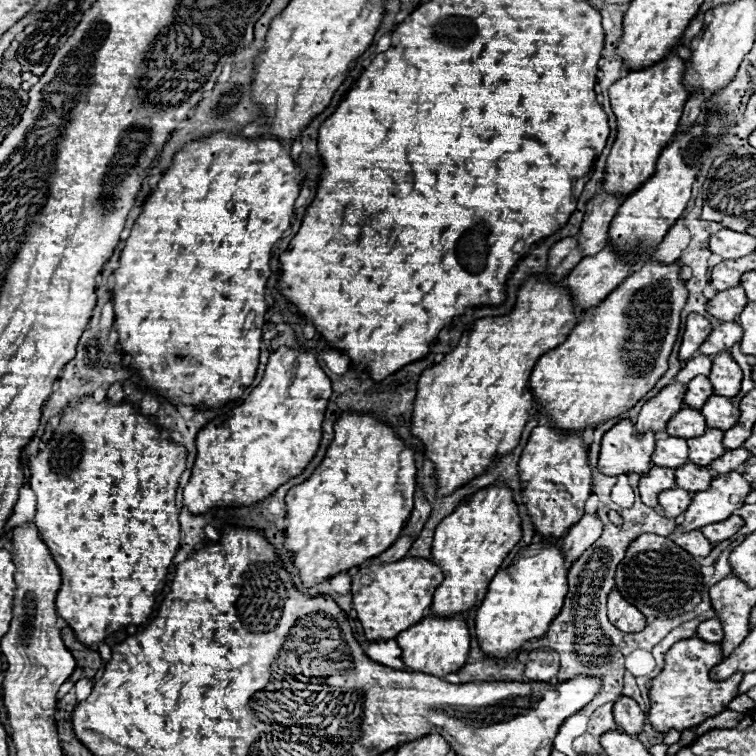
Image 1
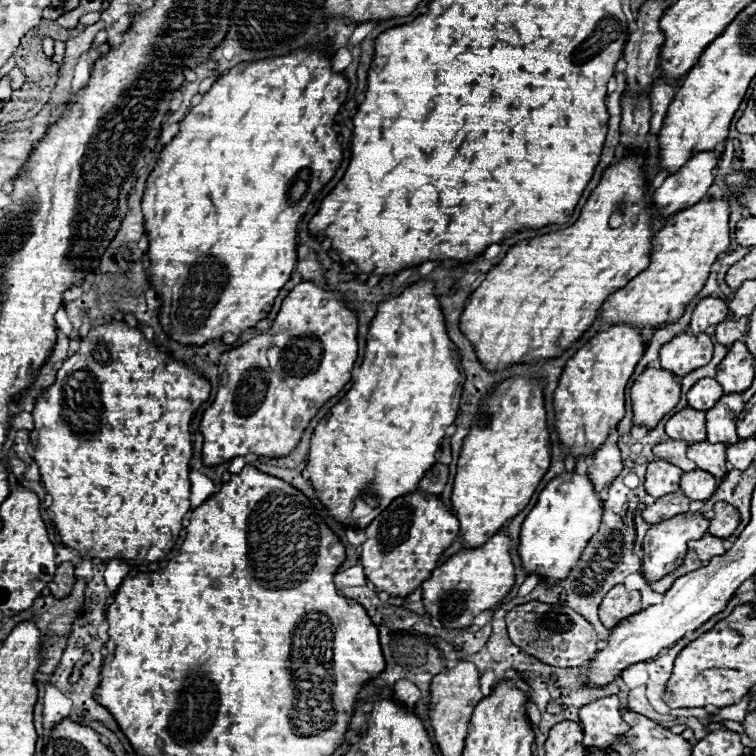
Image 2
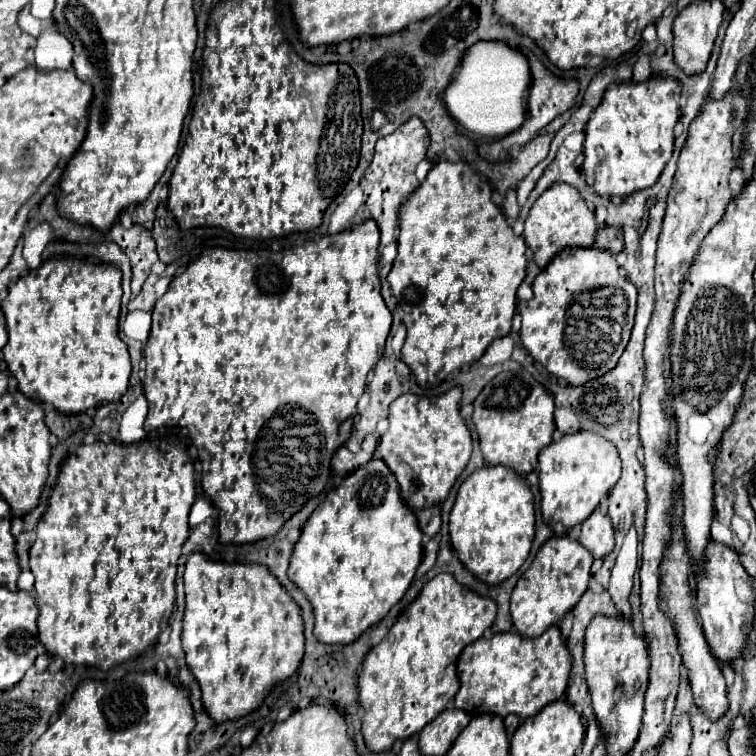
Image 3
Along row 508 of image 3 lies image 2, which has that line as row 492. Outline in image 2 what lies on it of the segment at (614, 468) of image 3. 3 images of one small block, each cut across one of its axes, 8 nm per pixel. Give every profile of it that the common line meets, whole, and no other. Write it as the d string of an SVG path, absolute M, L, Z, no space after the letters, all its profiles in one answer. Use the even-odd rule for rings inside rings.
M568 472L556 476L540 492L536 506L526 516L520 530L518 556L526 574L536 574L548 586L564 580L568 570L576 566L580 554L588 546L592 534L596 534L602 518L602 500L596 496L588 476Z

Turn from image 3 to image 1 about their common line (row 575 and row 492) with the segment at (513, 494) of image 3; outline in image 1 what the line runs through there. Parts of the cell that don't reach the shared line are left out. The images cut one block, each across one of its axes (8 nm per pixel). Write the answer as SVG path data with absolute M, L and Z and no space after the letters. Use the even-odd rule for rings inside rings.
M494 482L490 488L480 488L472 496L466 496L458 508L438 524L434 534L432 560L440 564L444 580L434 592L432 612L436 616L454 616L480 602L502 560L520 538L518 504L506 484Z

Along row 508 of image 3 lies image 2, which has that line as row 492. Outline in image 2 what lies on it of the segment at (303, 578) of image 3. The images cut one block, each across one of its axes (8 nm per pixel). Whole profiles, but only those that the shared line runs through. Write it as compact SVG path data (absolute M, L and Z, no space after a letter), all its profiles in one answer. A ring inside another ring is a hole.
M420 280L406 288L400 296L390 298L378 306L366 338L366 354L352 388L346 396L330 408L328 416L316 426L310 440L308 476L318 500L328 514L350 526L352 508L358 498L370 504L370 512L362 518L360 528L366 528L392 500L414 492L424 472L436 462L440 440L446 428L454 422L462 394L462 374L456 366L454 344L450 342L444 326L444 316L438 300L434 298L434 284Z

